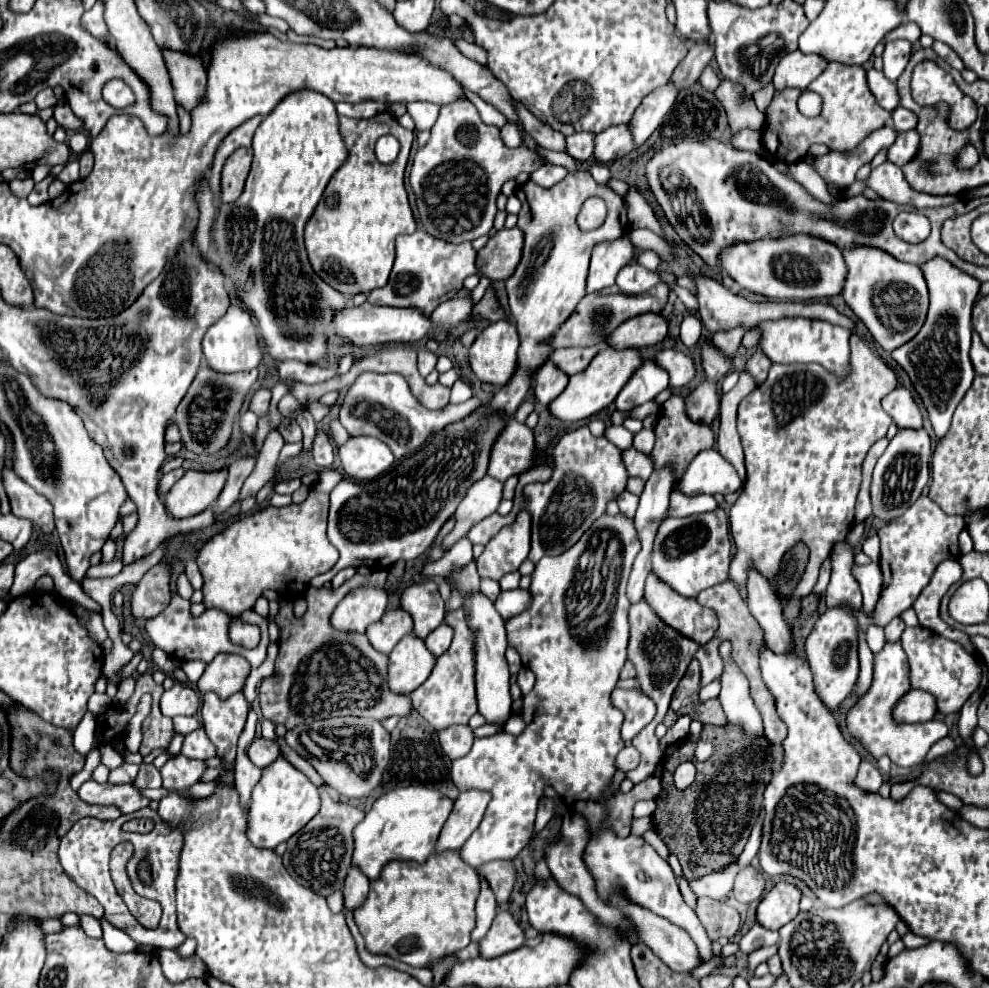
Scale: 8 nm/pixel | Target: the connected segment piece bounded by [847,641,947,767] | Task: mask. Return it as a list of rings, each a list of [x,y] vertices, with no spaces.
[[[887,641],[883,651],[875,657],[875,673],[873,673],[871,689],[861,699],[857,699],[855,707],[847,715],[849,733],[855,739],[859,739],[873,753],[875,759],[879,759],[881,755],[889,755],[891,761],[899,767],[921,765],[931,745],[947,735],[947,725],[941,721],[931,721],[927,725],[899,725],[893,721],[891,709],[909,689],[911,689],[909,663],[901,647],[901,641],[895,643]]]

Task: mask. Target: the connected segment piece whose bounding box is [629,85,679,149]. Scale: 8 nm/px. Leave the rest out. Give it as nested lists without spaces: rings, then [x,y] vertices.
[[[663,85],[655,93],[647,95],[645,101],[637,107],[629,121],[629,131],[633,135],[633,145],[639,149],[651,135],[653,131],[663,123],[665,115],[671,111],[679,91],[675,87]]]

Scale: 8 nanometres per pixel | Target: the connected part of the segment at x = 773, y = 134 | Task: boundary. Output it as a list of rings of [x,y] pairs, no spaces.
[[[829,63],[825,67],[825,71],[817,79],[813,79],[813,83],[809,85],[811,91],[815,91],[823,97],[823,111],[821,111],[821,115],[817,115],[813,119],[809,119],[797,111],[797,99],[801,95],[799,89],[775,91],[769,107],[763,111],[765,127],[763,127],[761,141],[763,141],[769,157],[791,165],[791,163],[801,161],[813,143],[823,143],[831,151],[851,151],[871,131],[883,127],[891,119],[891,113],[877,105],[873,93],[869,91],[865,73],[867,73],[865,67],[857,67],[857,65],[847,67],[841,63]]]

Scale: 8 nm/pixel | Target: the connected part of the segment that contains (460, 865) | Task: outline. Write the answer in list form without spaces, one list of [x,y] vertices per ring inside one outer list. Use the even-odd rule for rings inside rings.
[[[459,851],[433,853],[427,863],[389,861],[381,877],[371,881],[367,901],[353,913],[367,951],[389,955],[411,967],[425,967],[441,955],[467,947],[475,929],[475,901],[481,889],[477,877],[475,869],[461,861]]]

